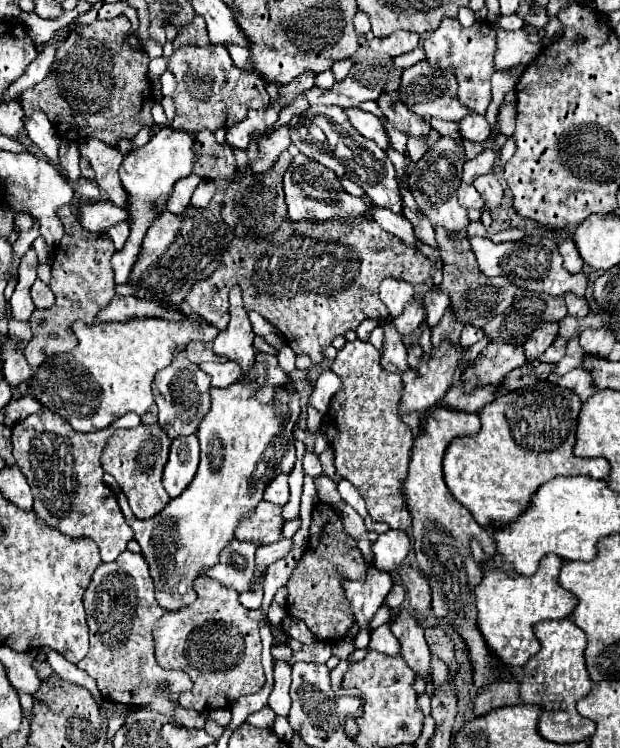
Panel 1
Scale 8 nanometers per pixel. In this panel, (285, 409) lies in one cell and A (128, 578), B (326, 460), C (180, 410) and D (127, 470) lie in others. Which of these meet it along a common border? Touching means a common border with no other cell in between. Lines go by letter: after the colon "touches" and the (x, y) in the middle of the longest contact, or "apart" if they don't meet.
A: touches (153, 582)
B: apart
C: touches (207, 412)
D: touches (133, 512)

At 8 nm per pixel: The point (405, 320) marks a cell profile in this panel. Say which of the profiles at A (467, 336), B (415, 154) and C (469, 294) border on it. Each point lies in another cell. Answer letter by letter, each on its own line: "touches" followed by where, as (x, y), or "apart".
A: apart
B: apart
C: apart

